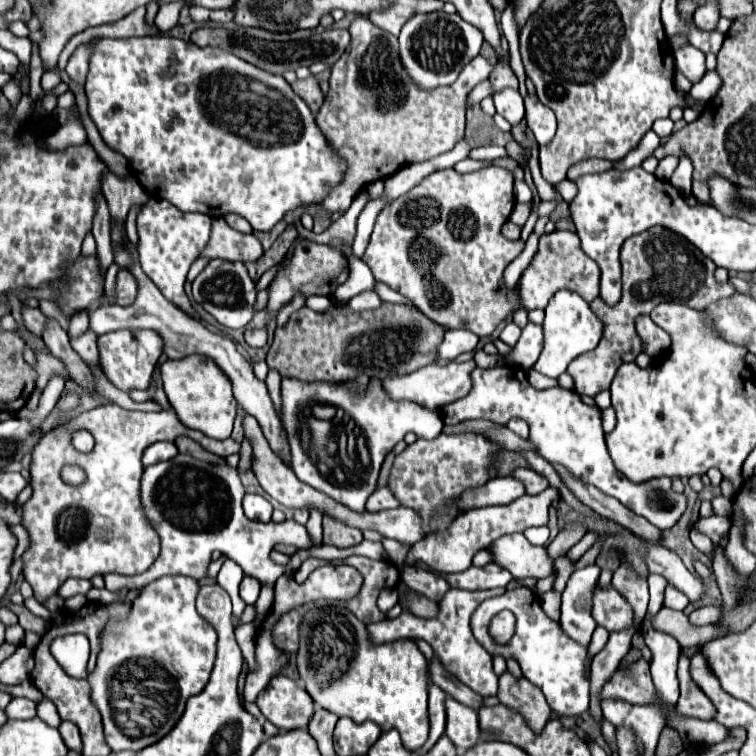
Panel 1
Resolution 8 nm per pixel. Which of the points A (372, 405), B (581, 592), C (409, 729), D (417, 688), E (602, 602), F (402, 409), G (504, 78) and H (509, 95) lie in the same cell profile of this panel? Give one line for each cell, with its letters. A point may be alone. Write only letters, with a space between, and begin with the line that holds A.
A F
B
C D
E
G
H

